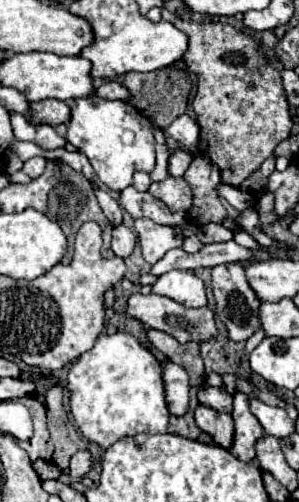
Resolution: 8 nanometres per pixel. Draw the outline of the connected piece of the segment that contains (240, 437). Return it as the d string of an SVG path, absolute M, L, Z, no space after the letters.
M244 393L234 395L232 417L234 417L234 439L232 439L232 445L228 451L234 457L238 457L240 461L250 463L256 457L254 443L264 437L264 431L262 431L262 425L258 423L258 419L250 413L248 395L244 395Z

